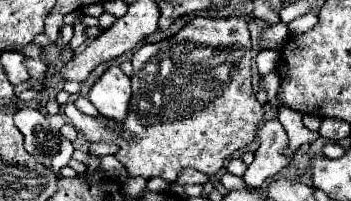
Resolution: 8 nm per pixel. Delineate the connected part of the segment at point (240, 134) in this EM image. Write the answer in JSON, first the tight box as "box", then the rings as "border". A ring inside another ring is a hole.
{"box":[64,16,264,184],"border":[[[192,16],[178,34],[166,40],[160,40],[154,44],[142,44],[140,48],[136,48],[132,56],[132,66],[134,66],[132,100],[130,100],[126,120],[118,122],[118,120],[110,120],[104,116],[88,116],[72,104],[64,106],[64,114],[70,118],[70,124],[84,134],[88,142],[116,144],[118,152],[114,156],[128,170],[128,176],[142,176],[146,180],[160,176],[172,184],[176,182],[180,170],[188,166],[208,176],[214,176],[224,166],[224,160],[232,152],[244,148],[246,144],[254,140],[256,128],[264,115],[264,109],[259,102],[256,102],[254,88],[252,88],[253,58],[250,30],[244,18],[240,16],[230,16],[230,18]],[[114,130],[128,132],[132,140],[124,140]]]}

